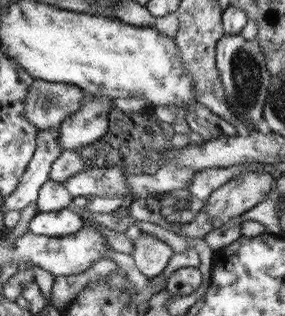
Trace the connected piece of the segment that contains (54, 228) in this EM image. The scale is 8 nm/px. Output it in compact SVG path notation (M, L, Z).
M70 209L34 215L28 223L28 232L48 237L73 235L83 227L82 219Z

